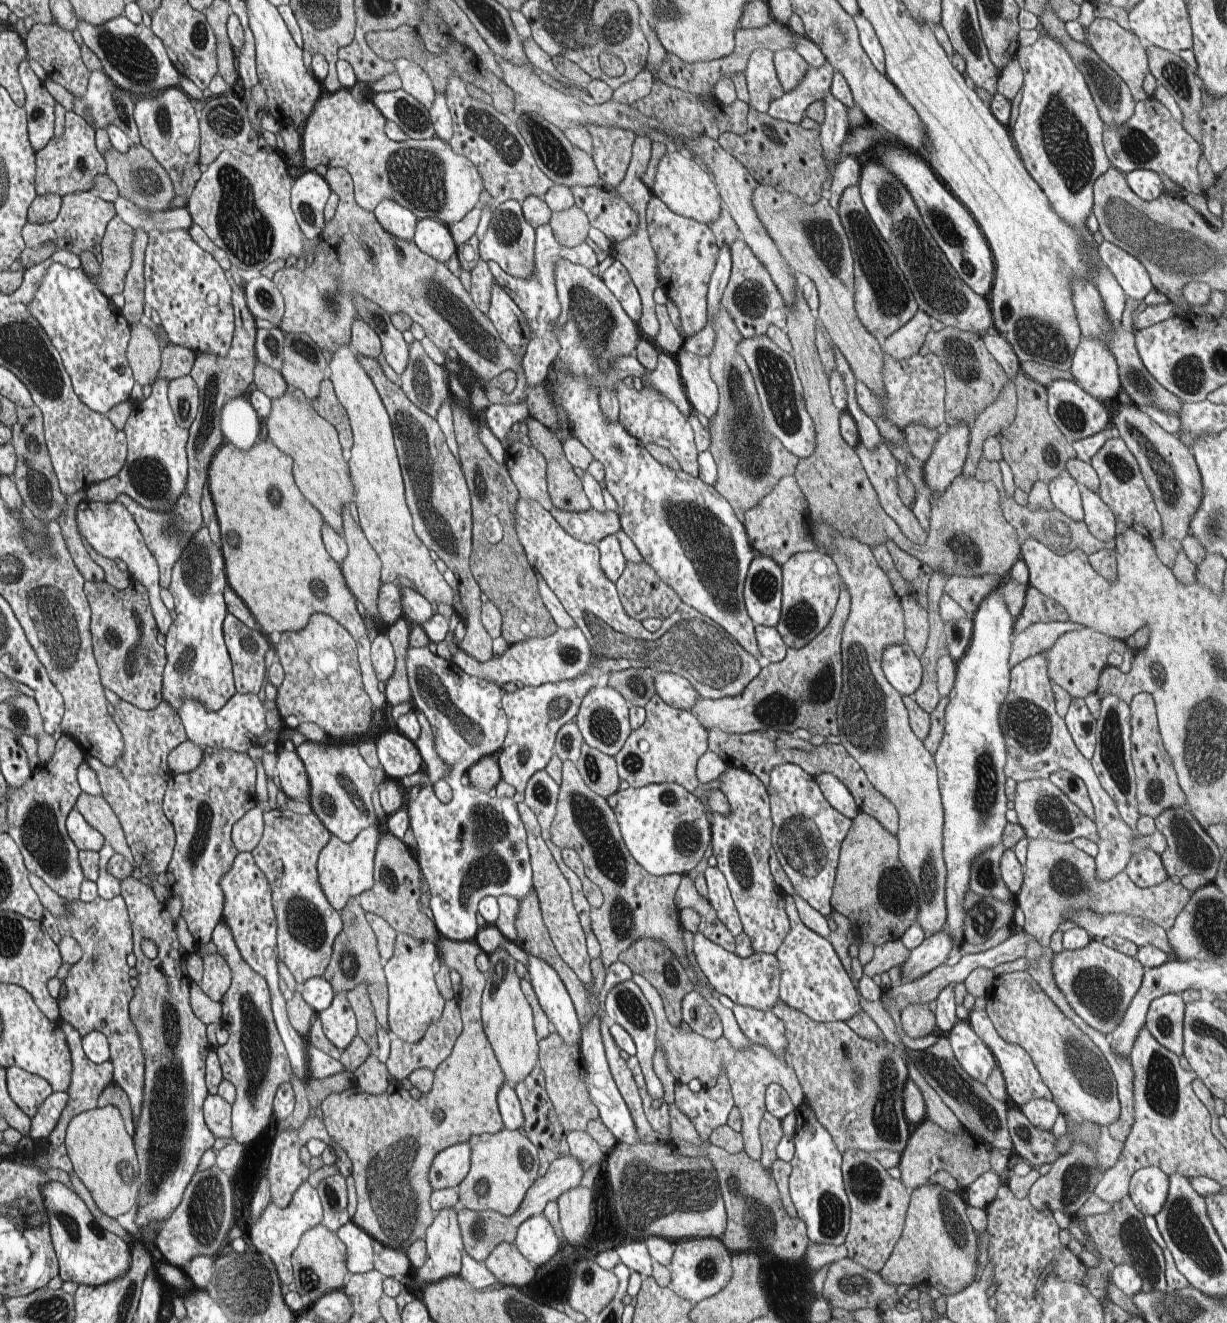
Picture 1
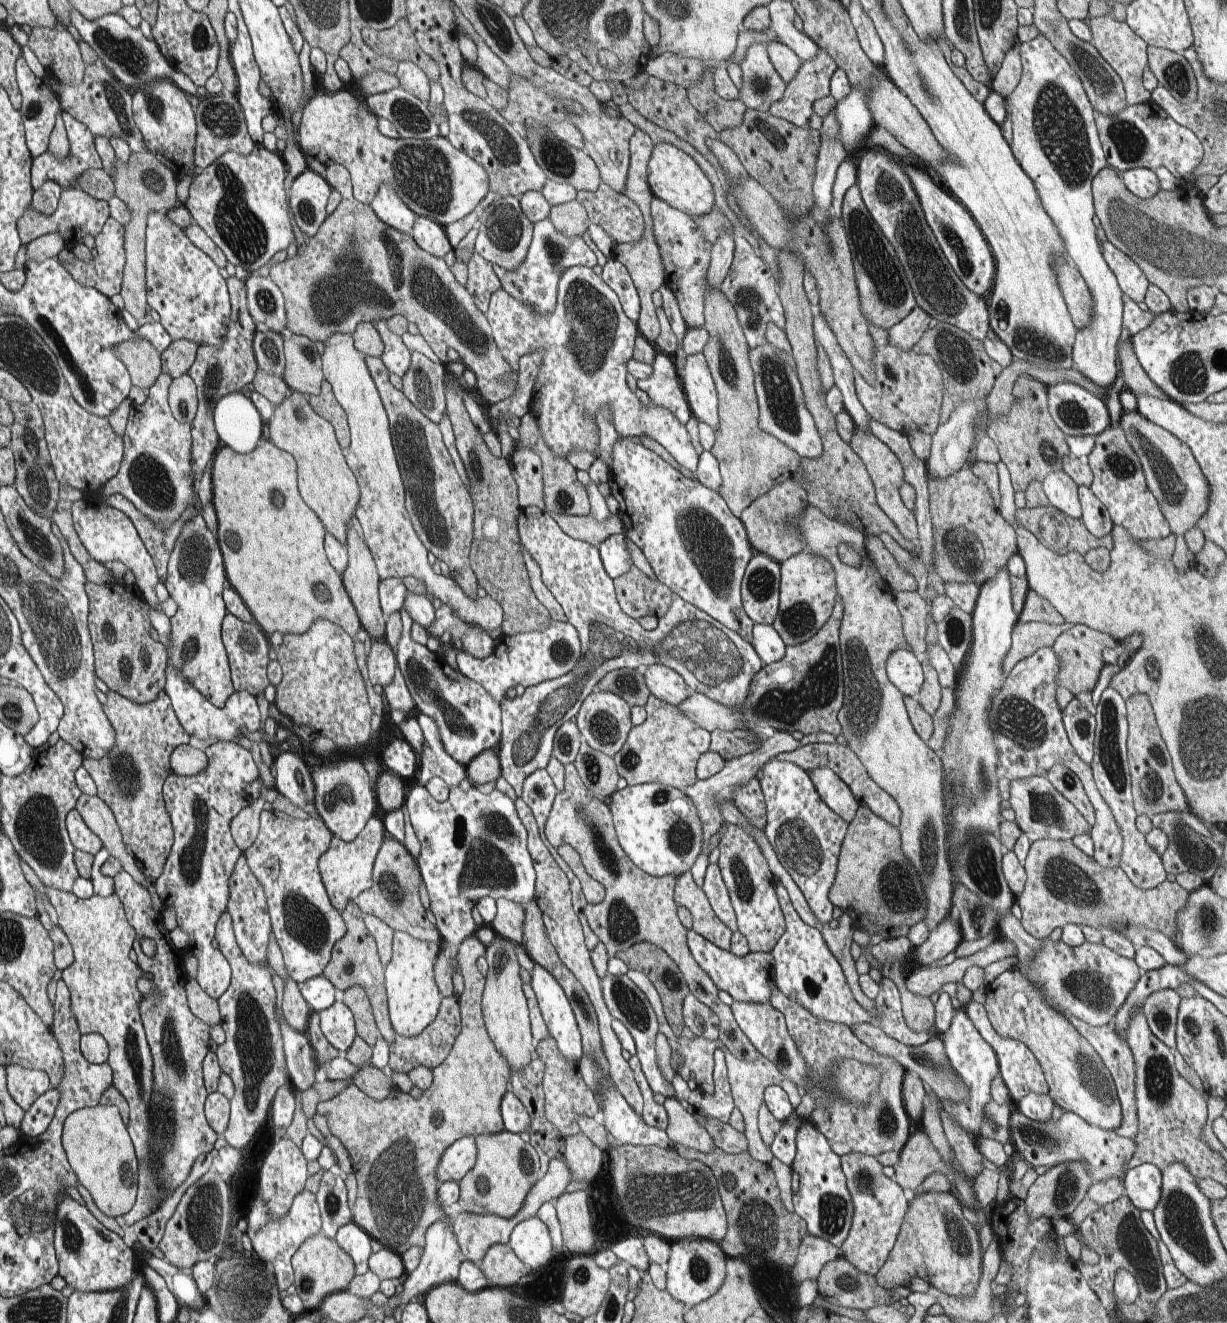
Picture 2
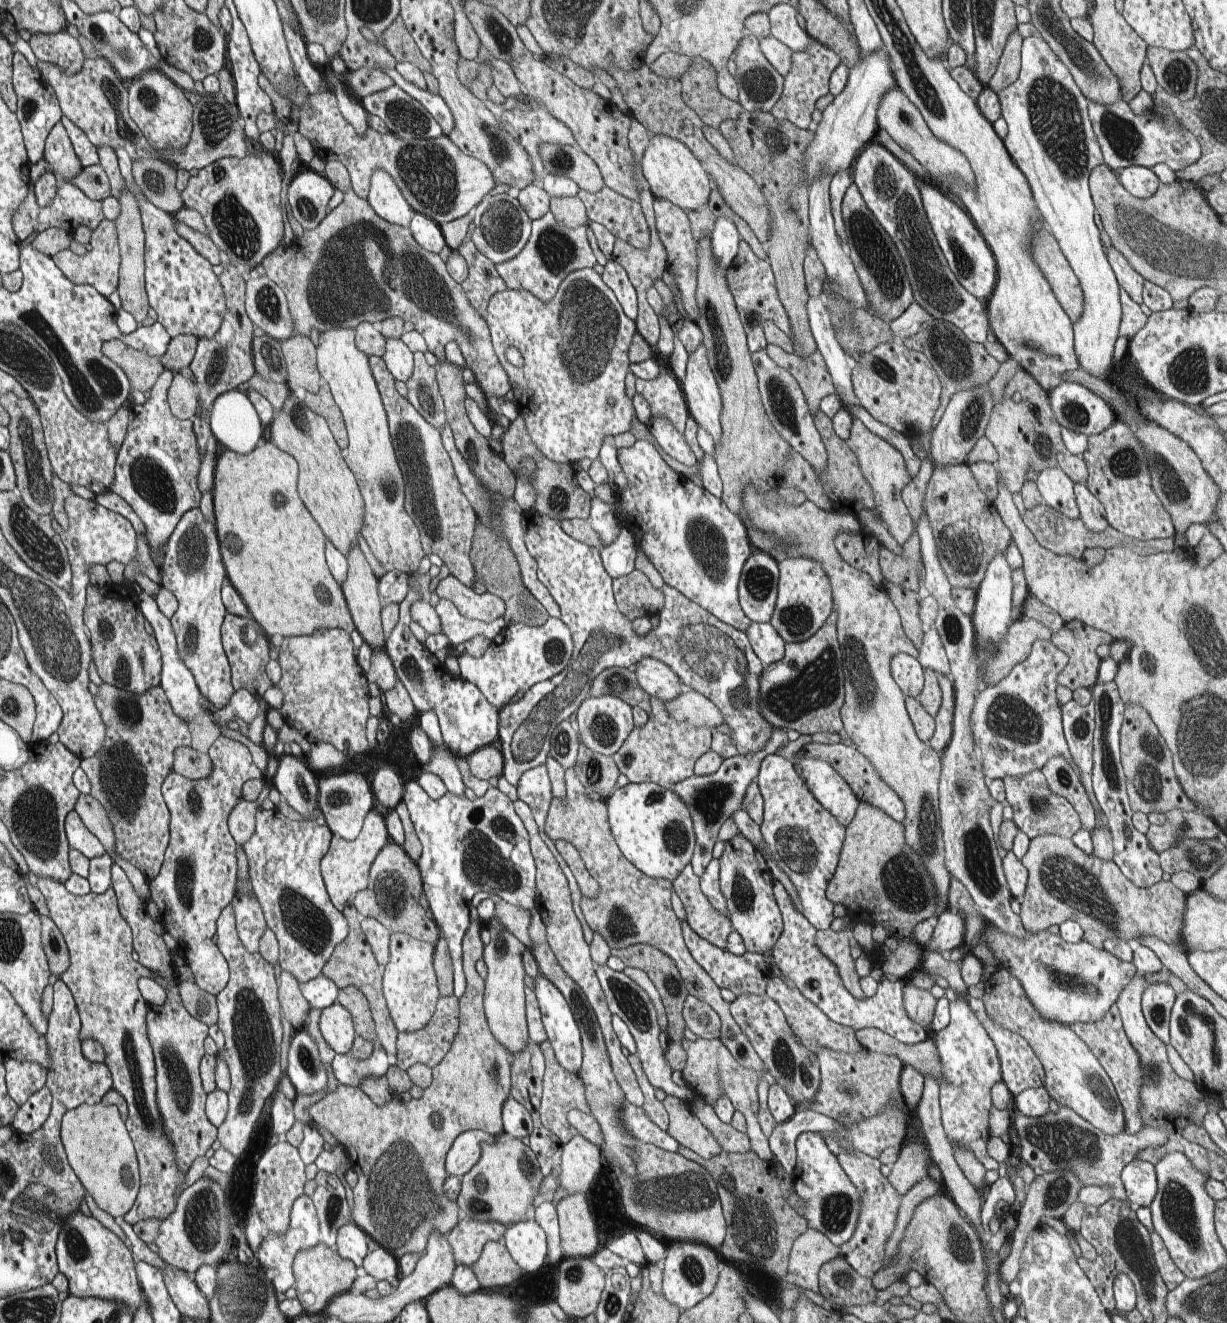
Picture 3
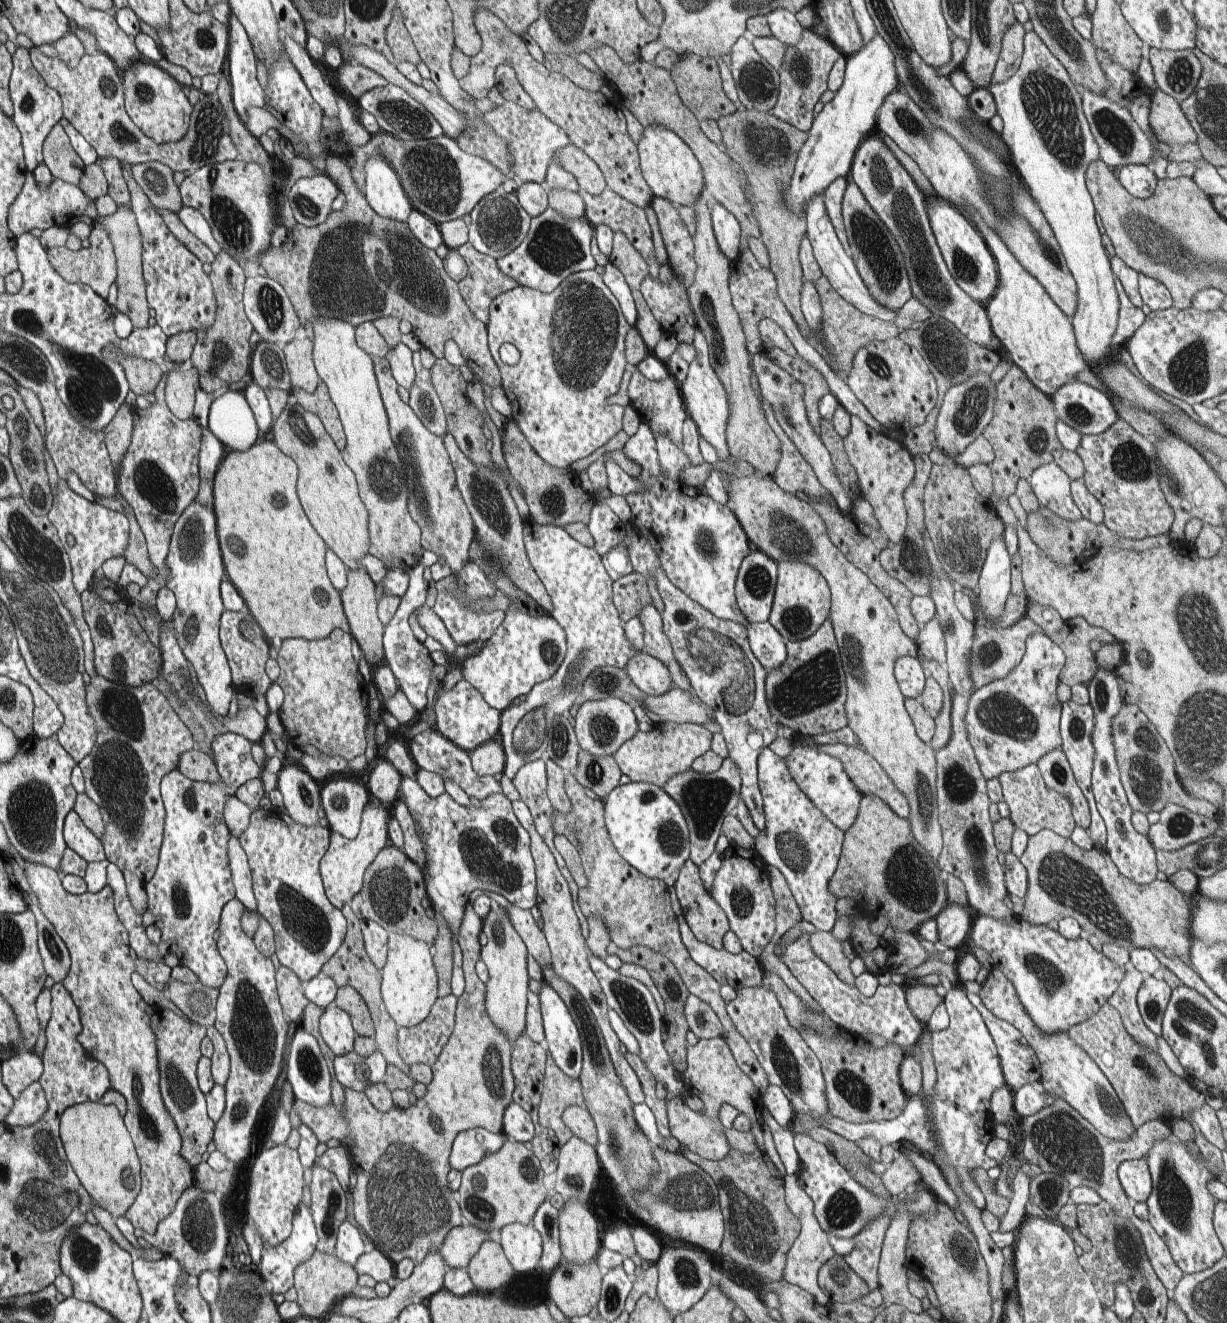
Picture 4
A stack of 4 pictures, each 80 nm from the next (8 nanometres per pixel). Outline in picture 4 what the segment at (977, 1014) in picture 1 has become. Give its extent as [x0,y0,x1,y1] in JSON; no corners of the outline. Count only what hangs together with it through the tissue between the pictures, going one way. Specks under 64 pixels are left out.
[965,990,1041,1092]

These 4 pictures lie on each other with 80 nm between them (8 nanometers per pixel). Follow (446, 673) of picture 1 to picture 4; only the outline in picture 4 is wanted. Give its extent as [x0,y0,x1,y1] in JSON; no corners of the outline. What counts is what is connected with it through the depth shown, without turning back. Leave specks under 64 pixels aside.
[383,564,501,753]

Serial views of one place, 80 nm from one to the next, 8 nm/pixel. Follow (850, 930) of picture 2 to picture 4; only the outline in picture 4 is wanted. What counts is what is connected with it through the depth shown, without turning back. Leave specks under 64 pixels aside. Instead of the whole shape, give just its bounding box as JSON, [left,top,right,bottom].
[808,930,855,986]

